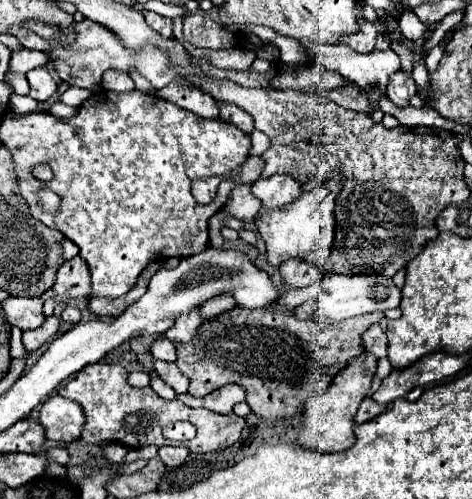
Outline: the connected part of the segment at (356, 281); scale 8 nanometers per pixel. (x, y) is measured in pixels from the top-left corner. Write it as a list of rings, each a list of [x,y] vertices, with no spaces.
[[[324,274],[322,292],[318,296],[318,314],[330,322],[340,322],[358,314],[384,312],[388,308],[400,306],[400,290],[392,284],[390,278],[378,274]]]

